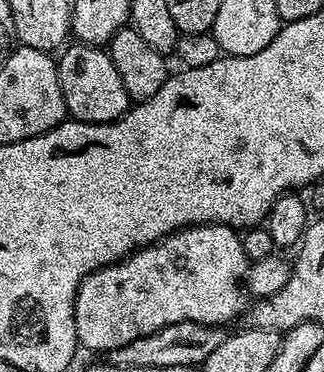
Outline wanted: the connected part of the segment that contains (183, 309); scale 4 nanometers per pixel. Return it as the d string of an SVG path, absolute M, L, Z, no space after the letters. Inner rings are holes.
M205 224L203 226L190 226L182 230L173 230L161 242L155 242L154 245L146 246L143 250L135 250L127 258L121 258L120 261L113 262L110 266L103 266L101 270L95 270L90 276L86 276L80 281L80 287L74 300L74 328L76 329L77 343L83 349L85 346L88 350L107 352L130 344L130 340L138 340L142 336L150 336L170 324L178 324L179 322L197 322L203 326L211 326L213 328L227 327L227 322L232 322L239 314L241 317L245 313L246 301L244 302L244 298L246 299L246 290L242 283L247 279L249 265L246 252L242 248L242 237L233 227Z

